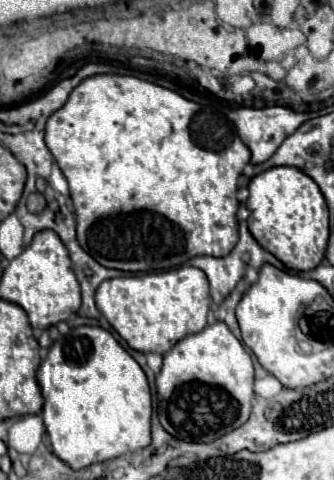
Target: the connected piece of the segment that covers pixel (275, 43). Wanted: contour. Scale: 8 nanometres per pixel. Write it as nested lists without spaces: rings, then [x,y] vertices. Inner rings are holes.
[[[256,22],[246,28],[246,38],[260,60],[280,60],[306,42],[306,36],[298,28],[278,28],[268,22]]]

